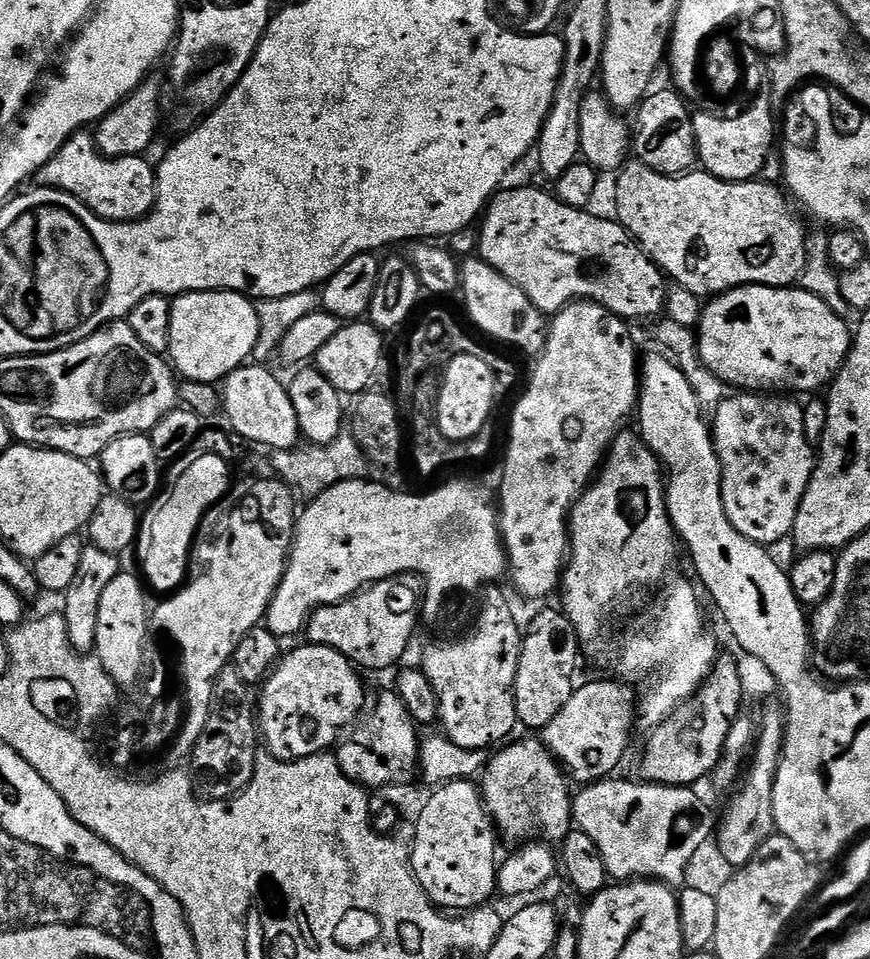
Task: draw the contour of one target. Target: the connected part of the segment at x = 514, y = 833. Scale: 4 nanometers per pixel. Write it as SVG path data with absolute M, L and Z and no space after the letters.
M522 740L501 747L485 765L480 781L481 796L488 815L497 829L512 842L524 842L544 830L543 837L551 843L562 842L574 826L572 818L573 795L566 786L566 776L559 761L543 741Z

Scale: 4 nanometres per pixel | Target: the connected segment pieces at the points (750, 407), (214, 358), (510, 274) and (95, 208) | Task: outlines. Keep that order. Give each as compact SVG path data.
M732 394L729 395L721 404L717 404L714 409L714 415L716 417L711 417L710 427L712 429L712 441L716 443L716 453L718 454L718 458L720 459L720 489L722 490L722 506L726 506L726 518L730 518L730 522L734 526L734 530L738 530L738 534L742 534L746 538L750 538L755 542L755 544L763 544L765 546L773 546L772 544L776 544L780 539L791 537L792 527L794 526L794 522L796 521L796 515L798 514L798 506L802 502L802 498L806 494L806 486L810 482L810 478L812 477L812 472L816 469L816 461L817 457L814 455L814 444L813 441L809 440L808 435L806 434L806 430L804 429L804 409L798 403L795 404L795 399L789 398L784 394Z
M185 292L172 300L170 310L170 346L166 356L183 379L219 385L234 370L245 367L258 342L258 314L255 303L237 292Z
M512 188L503 192L493 195L479 221L478 256L514 282L539 312L555 314L573 301L592 301L624 321L634 322L659 317L665 311L664 273L615 219L591 216L591 211L566 206L551 191L543 192L540 188Z
M88 130L76 132L64 145L36 171L34 180L39 187L57 188L82 202L95 216L100 216L103 220L114 220L117 222L131 222L133 220L143 220L156 205L156 170L150 163L147 164L143 155L126 157L106 157L96 148L93 133Z

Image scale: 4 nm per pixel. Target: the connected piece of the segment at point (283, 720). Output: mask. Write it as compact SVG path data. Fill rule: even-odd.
M304 642L287 656L268 673L259 689L258 732L277 760L319 756L337 743L339 728L347 729L365 711L361 673L338 650L311 642Z

